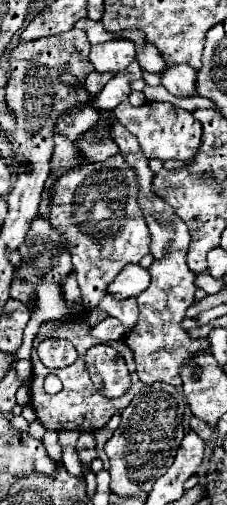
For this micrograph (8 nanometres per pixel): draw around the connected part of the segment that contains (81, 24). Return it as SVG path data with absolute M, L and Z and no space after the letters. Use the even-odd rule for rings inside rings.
M87 17L81 19L81 21L77 21L77 23L73 25L73 29L83 29L83 31L87 33L91 45L93 45L93 43L105 43L105 41L111 39L111 35L103 29L101 23L95 23L95 21L87 19Z

